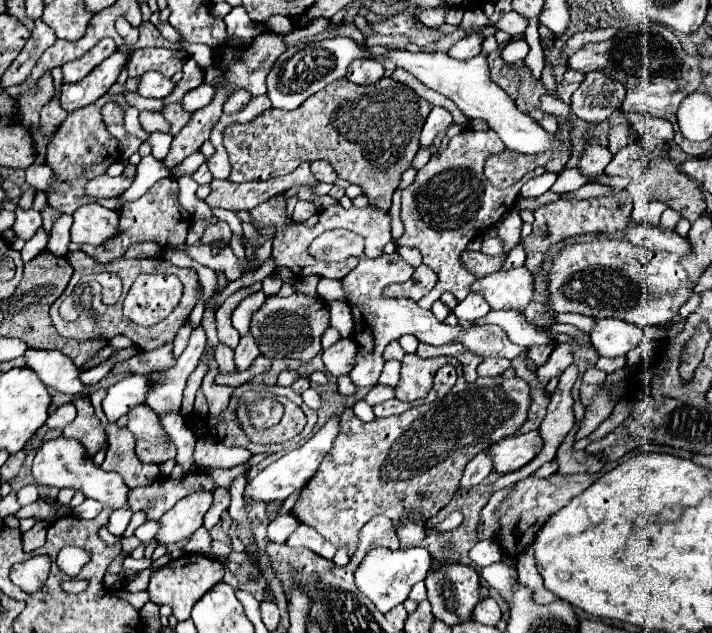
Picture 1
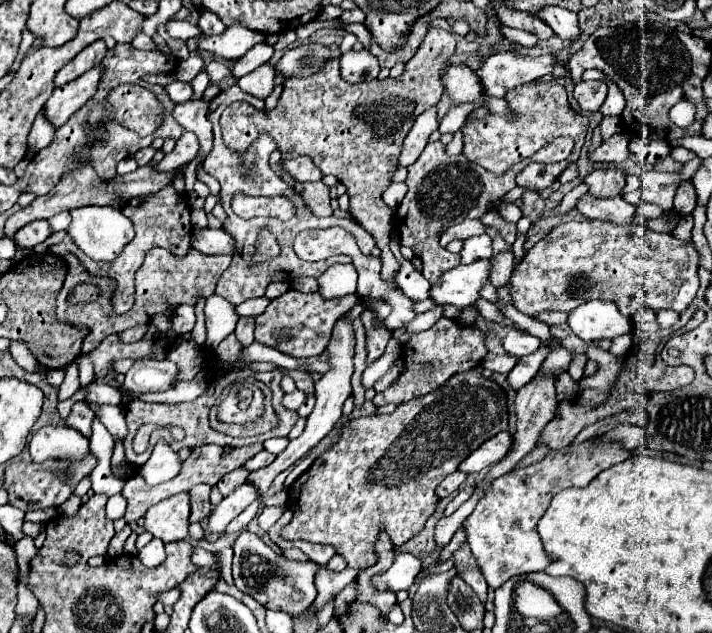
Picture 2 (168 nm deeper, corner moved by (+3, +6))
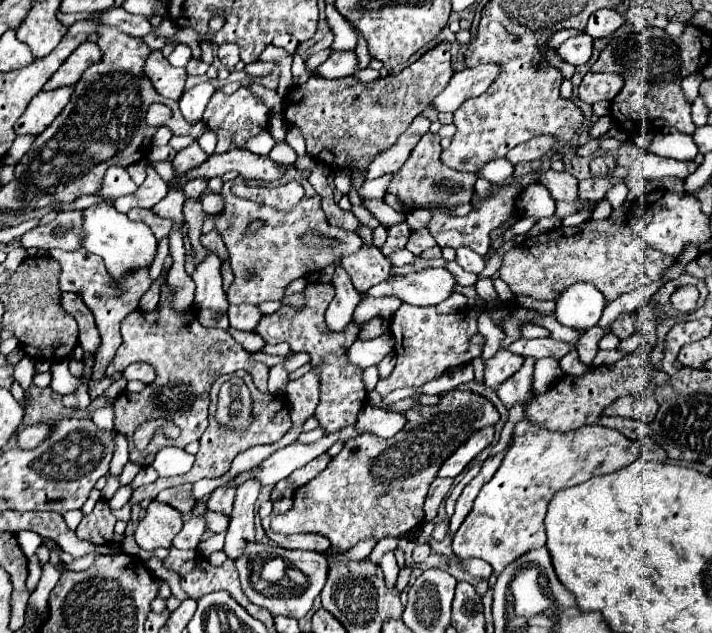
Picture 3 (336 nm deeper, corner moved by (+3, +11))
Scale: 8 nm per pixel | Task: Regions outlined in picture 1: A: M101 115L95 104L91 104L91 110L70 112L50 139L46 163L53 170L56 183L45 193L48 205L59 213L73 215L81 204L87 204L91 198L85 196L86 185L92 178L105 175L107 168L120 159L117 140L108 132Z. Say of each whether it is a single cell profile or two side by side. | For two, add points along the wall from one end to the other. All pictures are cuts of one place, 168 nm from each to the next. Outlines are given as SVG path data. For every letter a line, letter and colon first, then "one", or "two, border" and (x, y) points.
A: one

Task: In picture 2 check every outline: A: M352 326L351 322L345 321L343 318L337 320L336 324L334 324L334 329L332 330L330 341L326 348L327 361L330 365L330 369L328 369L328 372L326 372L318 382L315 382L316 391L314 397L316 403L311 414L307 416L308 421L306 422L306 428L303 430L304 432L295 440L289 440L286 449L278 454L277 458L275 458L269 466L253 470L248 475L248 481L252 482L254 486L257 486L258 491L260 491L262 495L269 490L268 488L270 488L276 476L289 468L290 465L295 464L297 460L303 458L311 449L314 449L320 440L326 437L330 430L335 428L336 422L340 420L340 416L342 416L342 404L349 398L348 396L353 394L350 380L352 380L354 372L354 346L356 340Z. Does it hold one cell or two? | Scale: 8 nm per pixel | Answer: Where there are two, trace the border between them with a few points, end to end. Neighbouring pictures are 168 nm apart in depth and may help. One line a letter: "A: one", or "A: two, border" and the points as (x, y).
A: one

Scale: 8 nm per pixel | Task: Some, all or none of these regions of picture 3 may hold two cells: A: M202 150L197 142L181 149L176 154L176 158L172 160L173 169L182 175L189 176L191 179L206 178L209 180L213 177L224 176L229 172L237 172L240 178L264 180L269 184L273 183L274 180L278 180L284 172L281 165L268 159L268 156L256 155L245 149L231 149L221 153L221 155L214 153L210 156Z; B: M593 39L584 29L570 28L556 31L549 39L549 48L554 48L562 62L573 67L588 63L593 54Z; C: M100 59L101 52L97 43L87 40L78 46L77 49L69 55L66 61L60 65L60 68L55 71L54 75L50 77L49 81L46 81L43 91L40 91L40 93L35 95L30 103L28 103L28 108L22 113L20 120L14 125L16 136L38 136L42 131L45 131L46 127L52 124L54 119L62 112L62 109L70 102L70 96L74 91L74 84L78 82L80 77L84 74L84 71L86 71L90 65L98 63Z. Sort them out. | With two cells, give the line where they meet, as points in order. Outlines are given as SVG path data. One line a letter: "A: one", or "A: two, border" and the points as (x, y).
A: two, border (209, 156), (197, 166), (184, 174)
B: two, border (583, 30), (581, 33), (571, 36), (554, 49)
C: two, border (72, 86), (60, 86), (52, 90), (43, 91)

